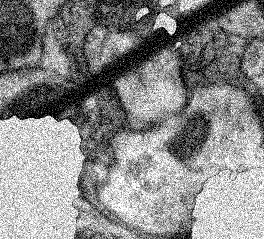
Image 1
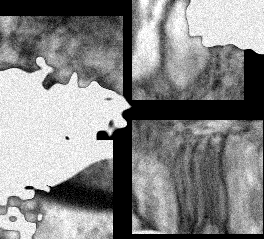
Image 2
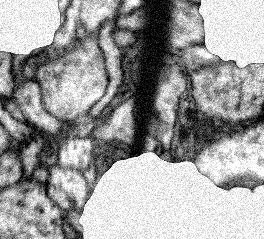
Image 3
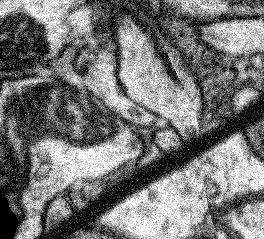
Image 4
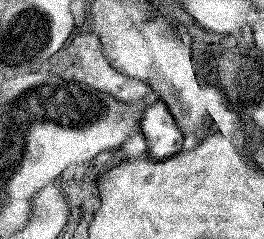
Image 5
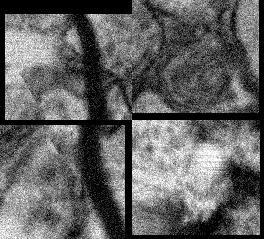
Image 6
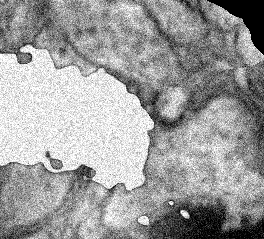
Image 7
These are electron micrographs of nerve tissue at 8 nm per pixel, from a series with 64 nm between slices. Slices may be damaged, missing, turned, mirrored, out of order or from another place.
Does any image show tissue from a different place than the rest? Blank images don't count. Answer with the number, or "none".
3

